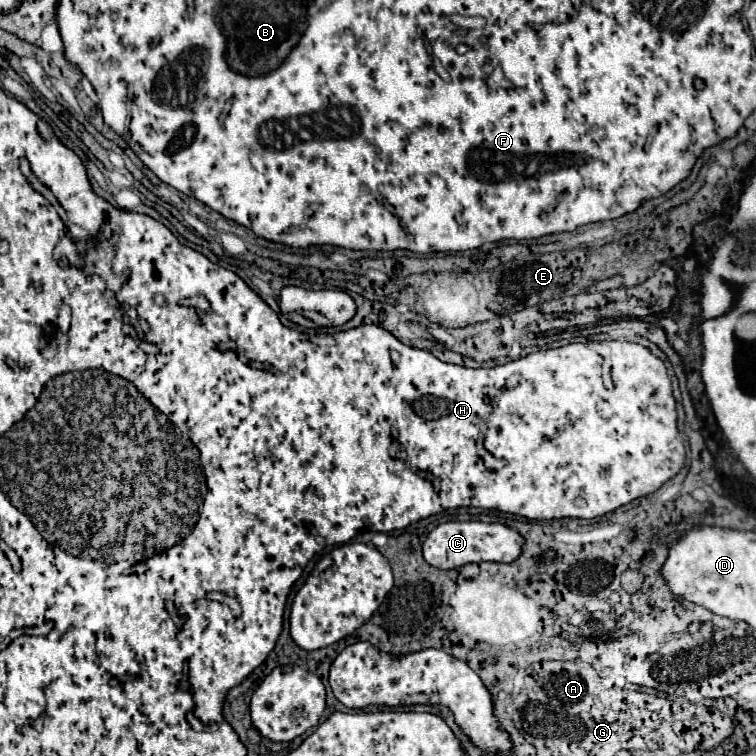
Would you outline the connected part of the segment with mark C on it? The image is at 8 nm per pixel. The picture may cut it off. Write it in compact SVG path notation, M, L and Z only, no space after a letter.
M444 522L436 526L424 542L424 560L436 568L458 568L470 562L514 562L522 554L524 538L506 524L484 522Z

